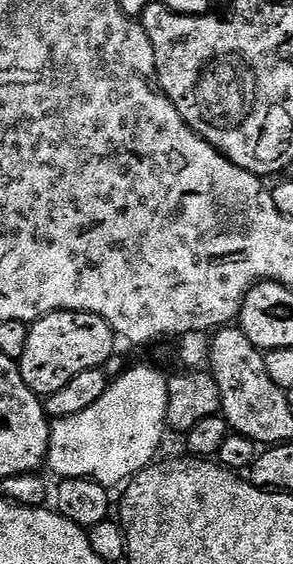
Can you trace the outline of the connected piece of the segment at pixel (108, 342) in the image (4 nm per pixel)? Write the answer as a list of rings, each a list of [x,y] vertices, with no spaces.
[[[56,311],[37,320],[28,331],[25,348],[19,354],[19,366],[23,381],[38,393],[63,389],[79,373],[104,368],[104,363],[113,355],[113,326],[90,311]]]

